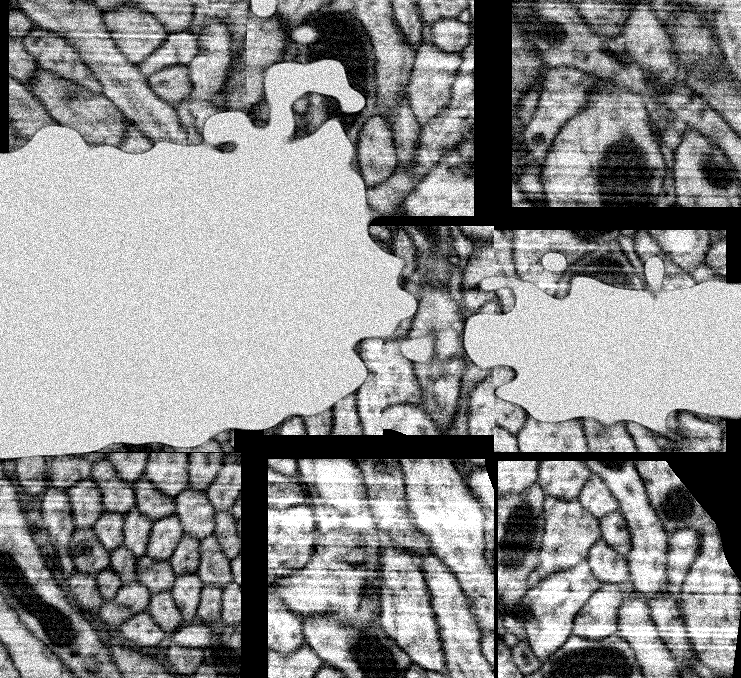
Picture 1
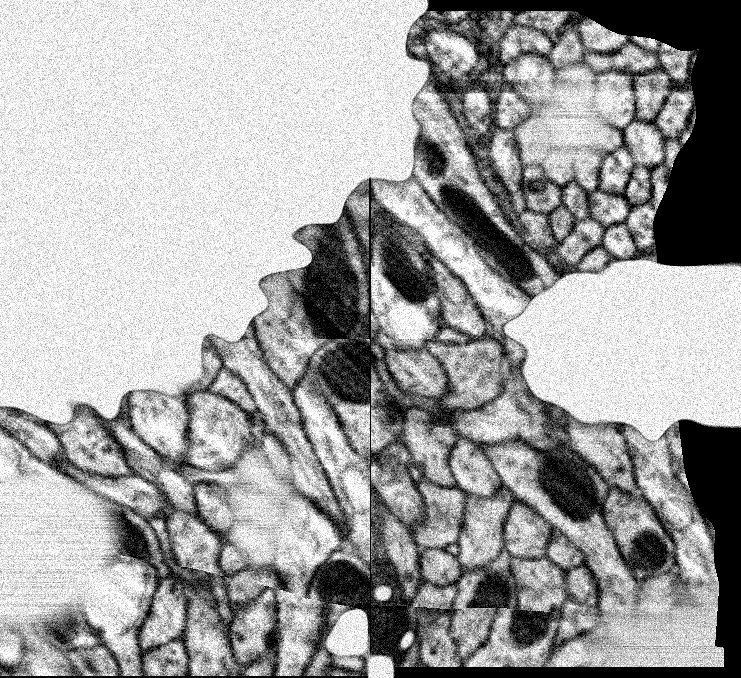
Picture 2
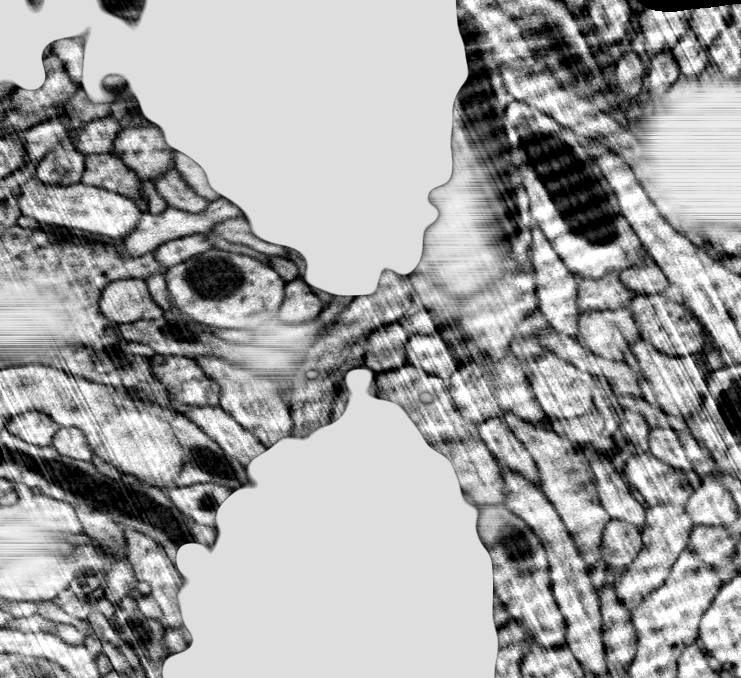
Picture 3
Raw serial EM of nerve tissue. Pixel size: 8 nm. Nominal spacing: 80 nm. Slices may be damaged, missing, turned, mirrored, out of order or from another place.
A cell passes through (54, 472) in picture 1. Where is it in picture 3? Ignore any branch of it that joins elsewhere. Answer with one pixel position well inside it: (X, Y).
(663, 72)

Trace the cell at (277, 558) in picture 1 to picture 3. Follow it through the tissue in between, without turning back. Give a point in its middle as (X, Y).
(670, 328)

